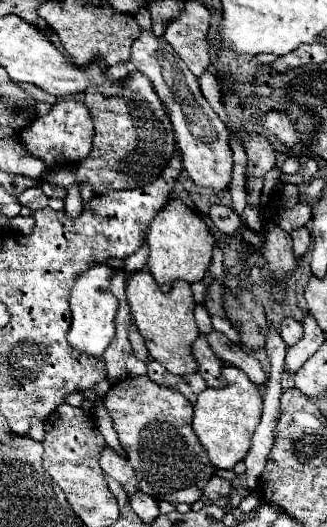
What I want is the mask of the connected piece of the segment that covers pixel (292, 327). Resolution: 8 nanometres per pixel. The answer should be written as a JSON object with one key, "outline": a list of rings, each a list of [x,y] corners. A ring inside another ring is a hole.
{"outline":[[[285,317],[283,323],[281,323],[279,333],[281,333],[281,337],[287,345],[295,345],[303,337],[303,325],[293,317]]]}

